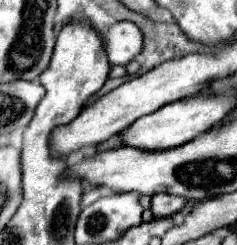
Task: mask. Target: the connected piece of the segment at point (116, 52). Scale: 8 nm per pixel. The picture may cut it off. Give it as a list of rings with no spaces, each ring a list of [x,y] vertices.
[[[116,22],[100,32],[104,38],[110,64],[126,66],[138,52],[142,52],[142,32],[134,22]]]

